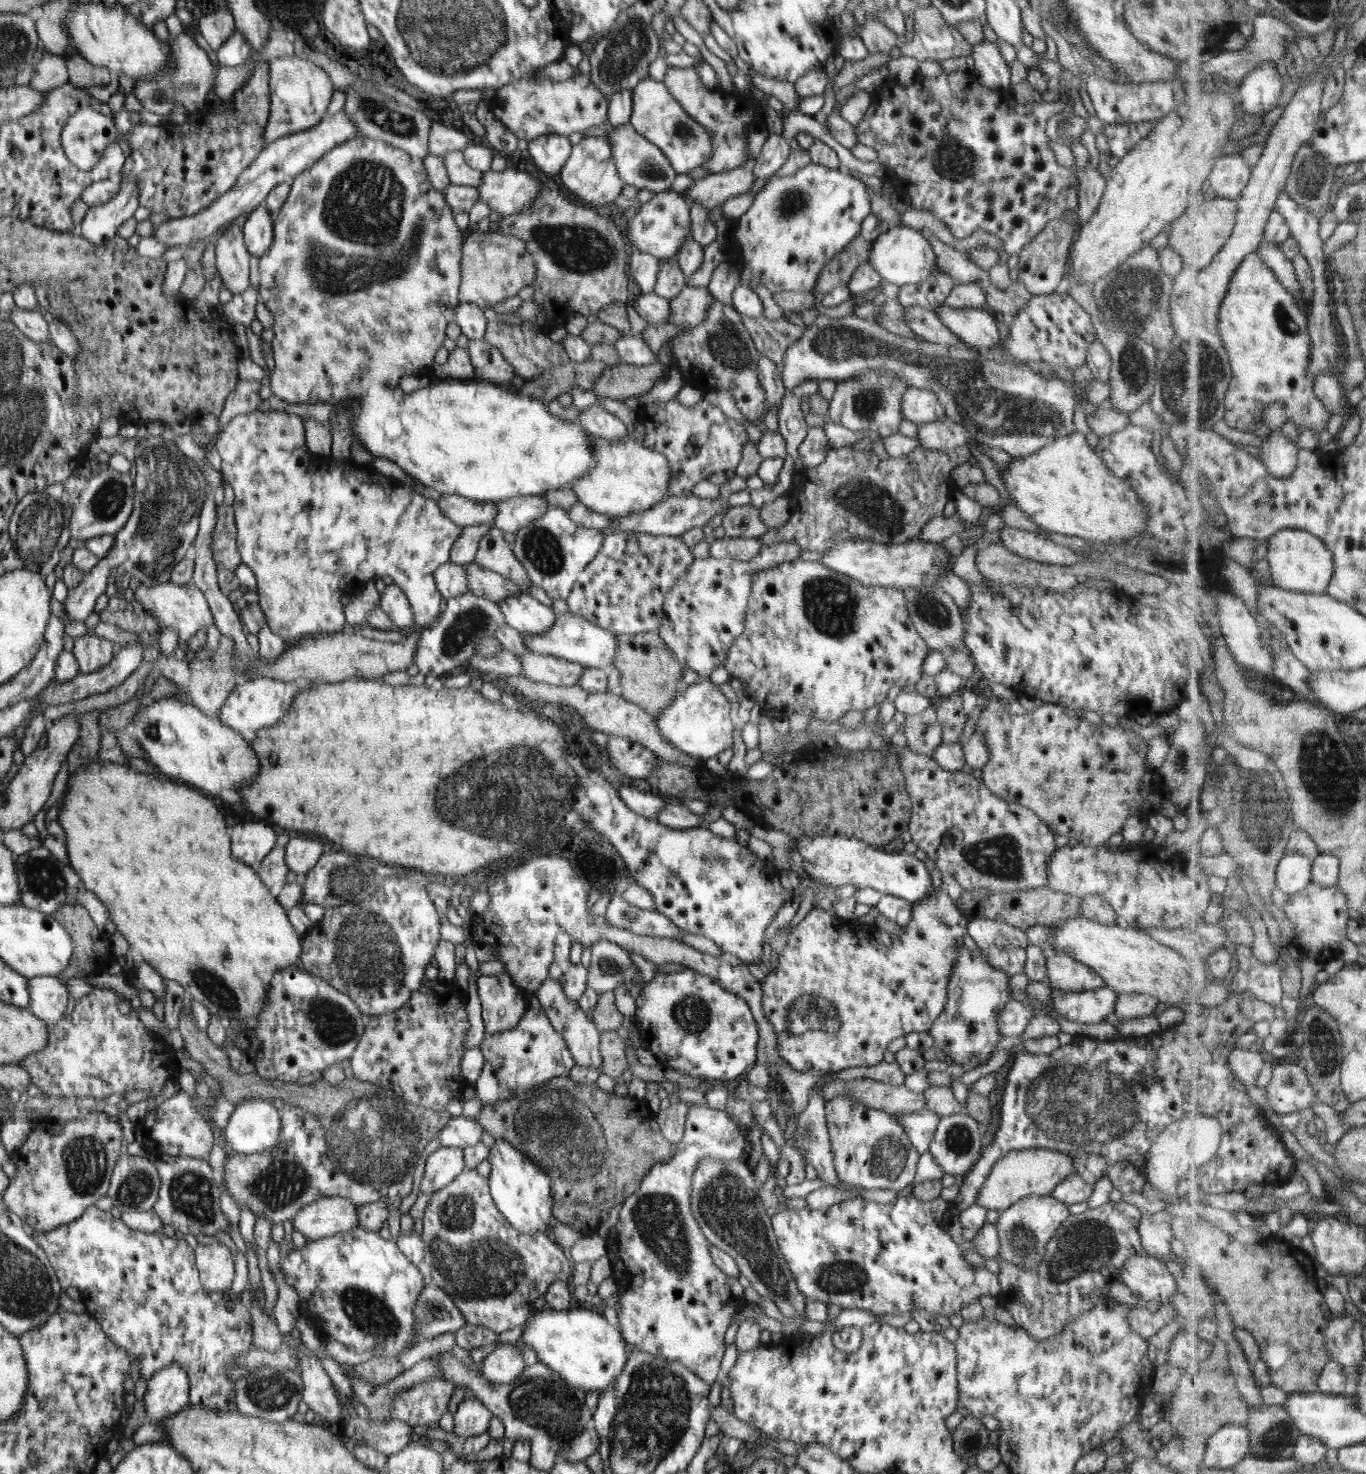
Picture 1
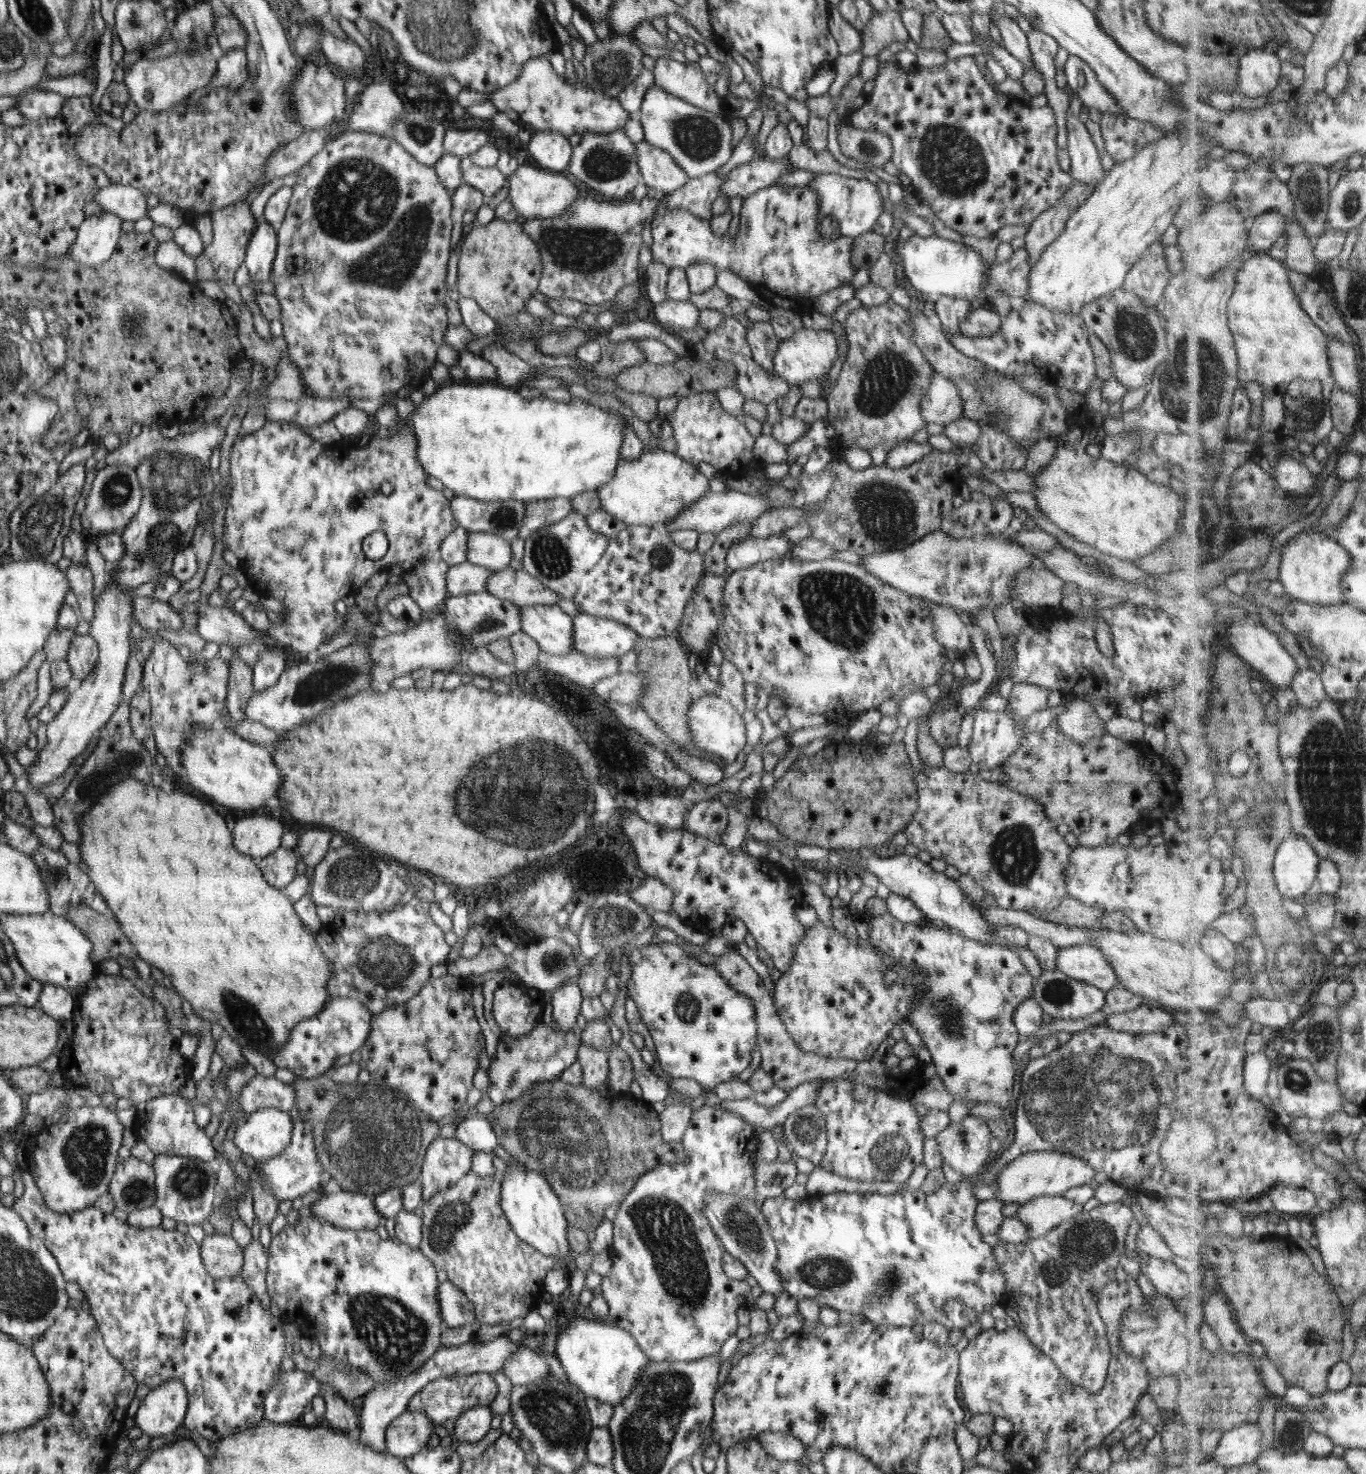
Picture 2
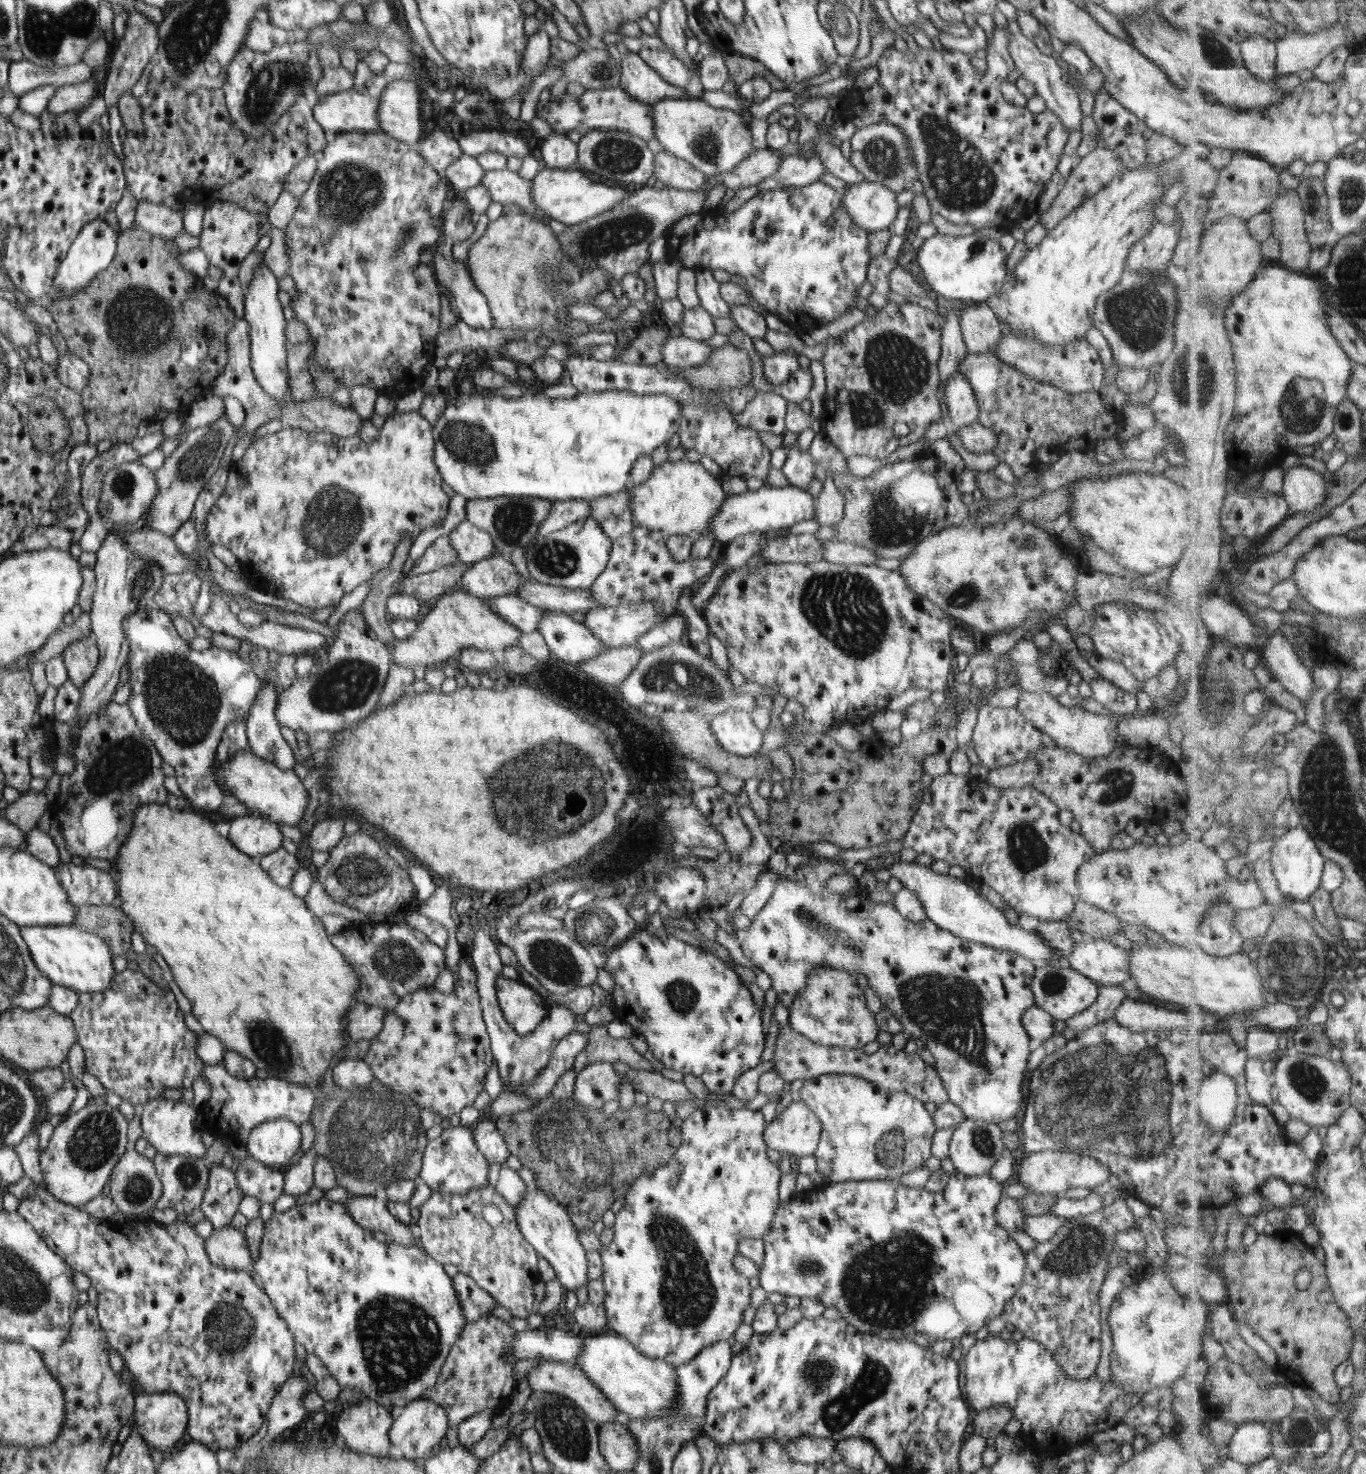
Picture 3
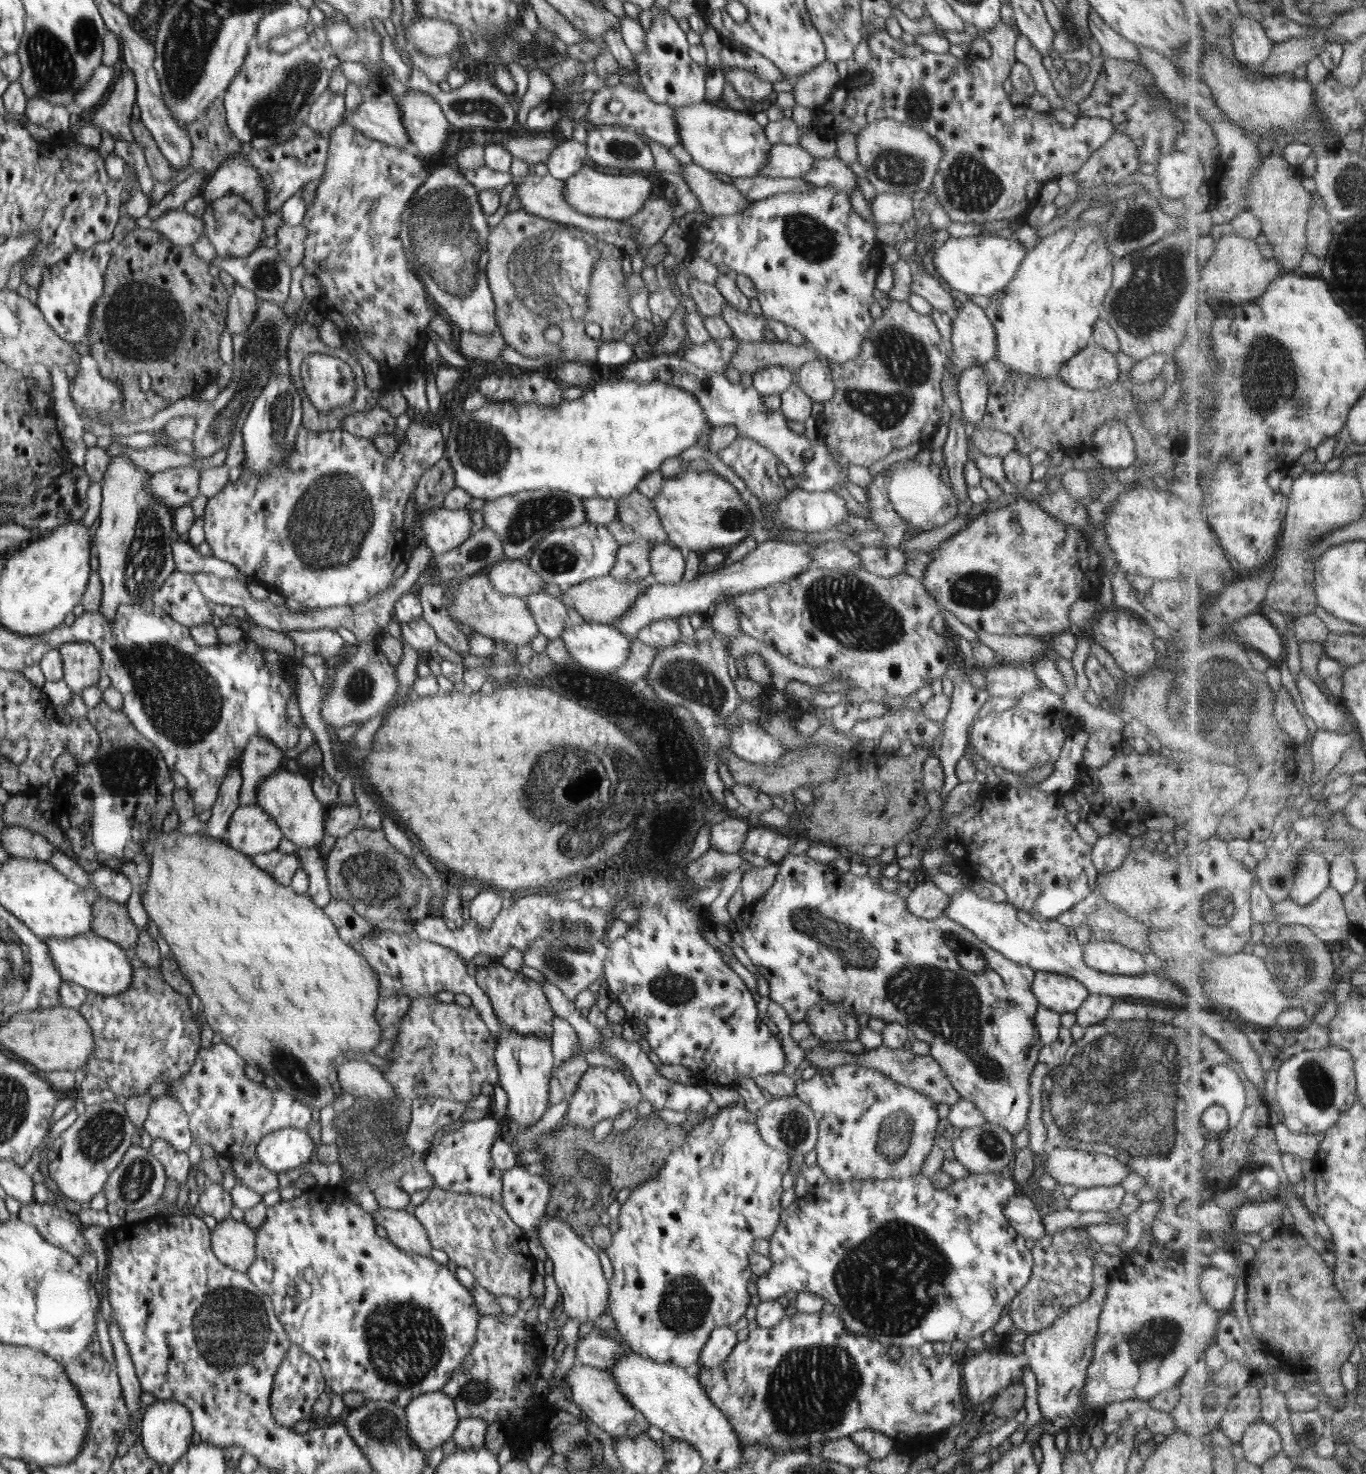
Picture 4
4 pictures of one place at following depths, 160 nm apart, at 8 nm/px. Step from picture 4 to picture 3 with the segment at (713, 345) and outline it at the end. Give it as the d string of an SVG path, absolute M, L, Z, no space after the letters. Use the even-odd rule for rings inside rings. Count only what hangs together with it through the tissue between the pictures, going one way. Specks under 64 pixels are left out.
M675 332L663 344L664 364L671 367L688 368L705 362L715 353L706 341L699 341Z

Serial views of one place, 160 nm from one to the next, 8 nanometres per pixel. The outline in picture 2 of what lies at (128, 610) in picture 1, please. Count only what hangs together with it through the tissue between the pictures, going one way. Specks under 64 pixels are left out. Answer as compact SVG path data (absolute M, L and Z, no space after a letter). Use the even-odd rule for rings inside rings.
M134 597L133 604L133 623L139 621L145 632L157 632L164 628L182 630L182 617L168 602Z

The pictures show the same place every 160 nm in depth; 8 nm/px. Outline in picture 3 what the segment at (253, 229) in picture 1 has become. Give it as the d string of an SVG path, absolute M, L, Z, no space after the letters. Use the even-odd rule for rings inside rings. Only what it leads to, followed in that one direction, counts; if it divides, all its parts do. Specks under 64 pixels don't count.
M265 262L255 268L248 292L244 294L243 316L249 324L251 338L251 367L258 384L273 398L292 403L289 393L289 374L287 367L286 323L283 308L278 300L279 287L276 276Z

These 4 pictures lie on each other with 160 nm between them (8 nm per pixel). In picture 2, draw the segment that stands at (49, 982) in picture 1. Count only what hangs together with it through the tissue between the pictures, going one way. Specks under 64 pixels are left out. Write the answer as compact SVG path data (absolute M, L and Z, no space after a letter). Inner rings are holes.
M43 983L37 1006L58 1022L76 1019L78 1003L68 989Z

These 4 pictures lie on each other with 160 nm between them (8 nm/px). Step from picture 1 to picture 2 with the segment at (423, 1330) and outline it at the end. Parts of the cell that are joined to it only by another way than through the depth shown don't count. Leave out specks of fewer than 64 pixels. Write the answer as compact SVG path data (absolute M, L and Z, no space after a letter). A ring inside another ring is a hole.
M448 1280L439 1284L439 1309L446 1328L458 1328L475 1322L475 1308L466 1293Z

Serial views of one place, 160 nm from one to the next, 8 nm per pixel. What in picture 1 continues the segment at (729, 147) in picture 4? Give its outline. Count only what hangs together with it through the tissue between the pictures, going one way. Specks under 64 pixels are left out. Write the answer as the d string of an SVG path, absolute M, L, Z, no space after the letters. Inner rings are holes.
M644 78L632 89L632 98L633 111L628 123L636 129L638 134L659 148L677 174L688 175L710 159L711 134L679 105L662 81Z

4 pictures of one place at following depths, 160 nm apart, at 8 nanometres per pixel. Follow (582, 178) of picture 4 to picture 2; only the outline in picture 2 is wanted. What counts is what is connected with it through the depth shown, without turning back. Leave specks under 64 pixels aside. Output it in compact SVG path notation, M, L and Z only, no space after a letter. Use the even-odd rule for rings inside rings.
M530 164L520 165L518 170L510 177L506 178L504 186L508 187L508 200L510 205L517 212L518 216L526 218L526 220L550 220L556 217L562 217L578 199L580 192L575 182L572 182L568 175L563 172L548 171L540 167L533 168Z

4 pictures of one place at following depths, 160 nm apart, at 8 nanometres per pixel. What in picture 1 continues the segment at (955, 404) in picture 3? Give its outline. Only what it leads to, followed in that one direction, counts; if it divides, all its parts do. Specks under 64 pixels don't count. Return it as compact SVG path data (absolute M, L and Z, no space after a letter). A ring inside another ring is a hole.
M909 388L901 402L903 418L920 426L946 415L944 405L928 389Z

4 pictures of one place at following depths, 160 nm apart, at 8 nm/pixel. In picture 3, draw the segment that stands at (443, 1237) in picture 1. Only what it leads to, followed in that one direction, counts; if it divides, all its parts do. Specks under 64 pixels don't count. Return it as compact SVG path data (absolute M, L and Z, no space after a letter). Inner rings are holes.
M486 1184L484 1187L472 1189L464 1194L433 1192L421 1206L417 1224L420 1240L427 1255L443 1265L457 1266L460 1273L473 1278L480 1288L495 1298L498 1306L504 1306L510 1310L515 1318L526 1319L533 1314L533 1286L541 1280L537 1265L539 1256L522 1237L515 1210L492 1185Z

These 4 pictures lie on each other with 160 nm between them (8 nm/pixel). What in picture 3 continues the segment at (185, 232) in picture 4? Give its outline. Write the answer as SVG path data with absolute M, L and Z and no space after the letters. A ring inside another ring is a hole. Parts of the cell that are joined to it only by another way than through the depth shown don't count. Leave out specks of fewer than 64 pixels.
M150 198L136 200L136 219L134 222L141 232L152 236L176 238L183 231L182 211L172 210Z

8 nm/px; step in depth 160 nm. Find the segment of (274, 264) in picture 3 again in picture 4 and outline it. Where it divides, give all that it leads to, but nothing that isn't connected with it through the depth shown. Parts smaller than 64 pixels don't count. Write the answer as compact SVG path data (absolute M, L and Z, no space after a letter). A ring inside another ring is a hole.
M283 224L276 229L275 236L278 237L277 251L289 264L292 271L300 264L305 255L306 228L302 225L289 226Z

